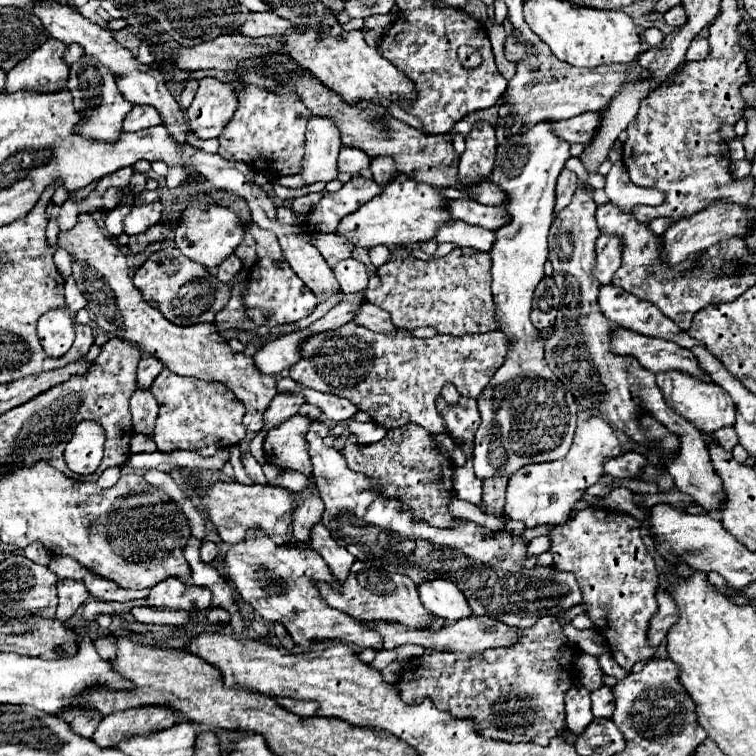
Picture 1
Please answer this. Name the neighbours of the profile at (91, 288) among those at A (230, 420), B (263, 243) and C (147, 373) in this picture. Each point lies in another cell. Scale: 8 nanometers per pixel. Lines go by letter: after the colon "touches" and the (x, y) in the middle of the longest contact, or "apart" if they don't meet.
A: touches (218, 383)
B: apart
C: touches (155, 358)

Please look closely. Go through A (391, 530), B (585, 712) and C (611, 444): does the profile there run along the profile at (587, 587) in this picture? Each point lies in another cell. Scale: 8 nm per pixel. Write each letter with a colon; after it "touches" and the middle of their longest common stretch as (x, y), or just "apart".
A: touches (575, 578)
B: apart
C: touches (561, 524)

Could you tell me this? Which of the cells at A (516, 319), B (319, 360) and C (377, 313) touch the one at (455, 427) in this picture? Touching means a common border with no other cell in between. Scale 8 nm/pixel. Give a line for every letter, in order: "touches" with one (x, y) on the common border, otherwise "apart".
A: touches (478, 426)
B: touches (441, 414)
C: apart

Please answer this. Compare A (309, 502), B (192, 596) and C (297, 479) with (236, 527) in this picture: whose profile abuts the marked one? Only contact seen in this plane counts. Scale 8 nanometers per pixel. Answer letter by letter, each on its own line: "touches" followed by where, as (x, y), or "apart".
A: touches (292, 516)
B: apart
C: touches (281, 486)

